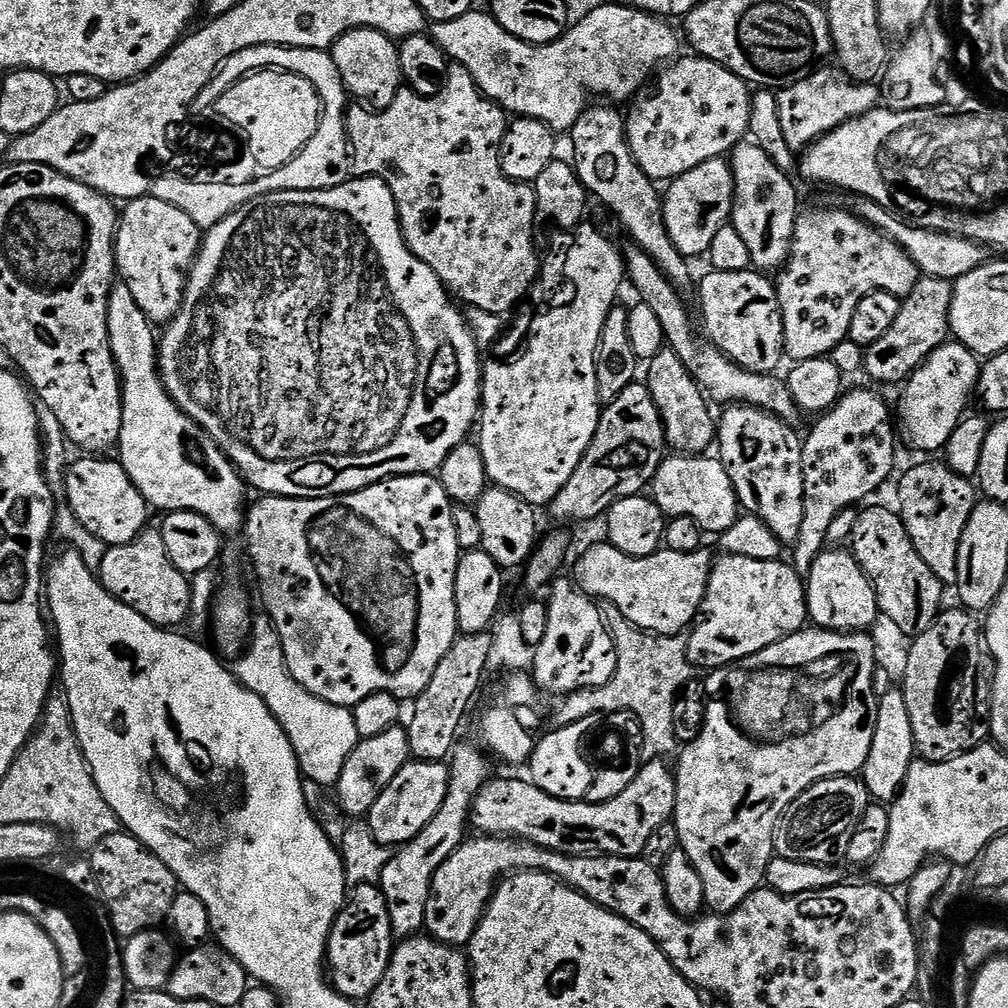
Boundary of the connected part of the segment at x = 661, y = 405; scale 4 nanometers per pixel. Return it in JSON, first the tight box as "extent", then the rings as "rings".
{"extent":[646,346,717,454],"rings":[[[666,346],[655,356],[654,359],[647,361],[648,380],[646,386],[650,390],[650,394],[654,398],[656,405],[660,410],[660,420],[664,423],[664,438],[669,445],[672,444],[677,453],[680,454],[704,454],[709,451],[708,447],[717,443],[717,417],[712,417],[712,412],[708,409],[709,401],[706,399],[706,393],[701,388],[700,383],[690,374],[690,370],[686,368],[682,362],[682,358],[678,356],[675,349]]]}

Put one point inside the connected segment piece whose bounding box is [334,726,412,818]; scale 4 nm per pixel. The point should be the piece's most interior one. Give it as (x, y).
(376, 761)

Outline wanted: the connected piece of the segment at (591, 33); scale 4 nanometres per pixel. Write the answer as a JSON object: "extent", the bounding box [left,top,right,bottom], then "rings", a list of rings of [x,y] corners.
{"extent":[430,2,682,133],"rings":[[[618,2],[604,4],[588,12],[580,21],[573,23],[549,44],[527,44],[514,38],[487,11],[473,10],[456,20],[436,22],[431,25],[430,35],[453,65],[465,68],[474,78],[476,87],[488,99],[504,109],[505,113],[526,120],[540,120],[557,133],[571,133],[578,118],[590,107],[591,96],[605,96],[605,101],[628,100],[648,80],[652,71],[677,59],[682,40],[671,28],[667,19],[643,12],[640,8],[627,8]]]}

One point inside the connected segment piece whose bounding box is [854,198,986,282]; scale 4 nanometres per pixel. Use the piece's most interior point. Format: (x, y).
(938, 254)

